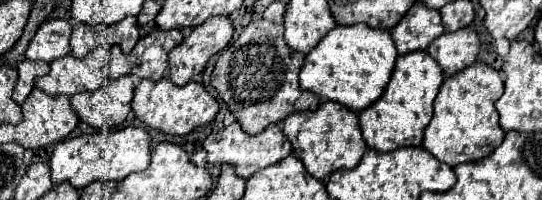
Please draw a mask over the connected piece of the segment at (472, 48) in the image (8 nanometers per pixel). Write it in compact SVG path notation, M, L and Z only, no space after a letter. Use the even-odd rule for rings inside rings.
M471 27L455 33L443 33L429 45L427 51L441 65L445 75L455 75L475 63L479 53L479 37Z

